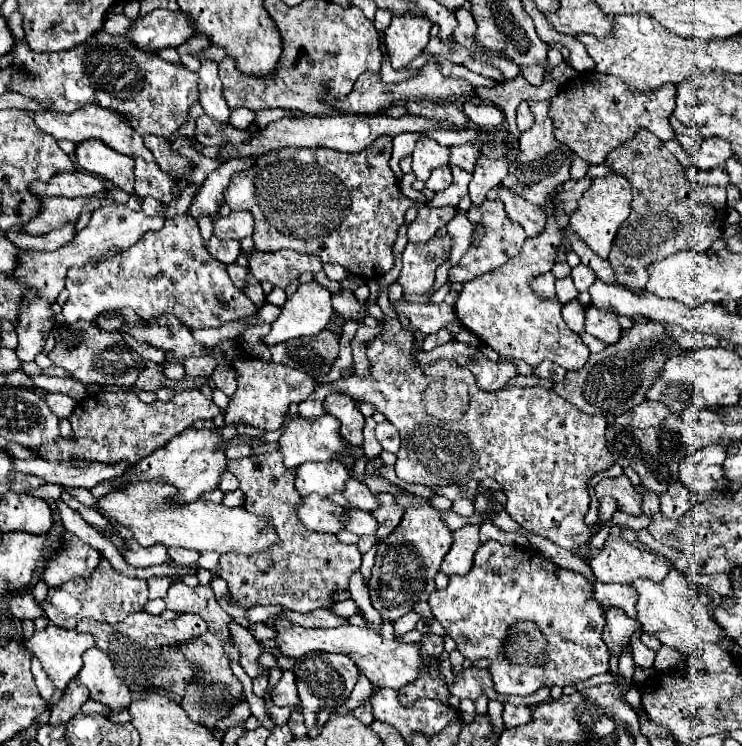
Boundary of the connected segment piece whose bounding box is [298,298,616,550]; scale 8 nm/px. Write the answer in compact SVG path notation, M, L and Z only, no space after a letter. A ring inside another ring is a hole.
M380 298L380 308L384 312L384 328L382 332L372 338L366 346L368 360L372 362L372 376L370 378L342 378L338 382L316 386L316 390L298 404L298 412L302 418L318 418L326 414L324 398L332 392L350 394L358 402L370 402L378 408L378 412L386 414L386 418L398 428L402 444L398 450L396 460L396 474L406 482L416 482L432 488L438 496L448 500L458 498L474 498L478 494L478 482L484 478L494 478L502 492L506 494L504 510L516 520L524 530L548 538L560 548L578 550L584 546L594 530L584 522L588 512L588 490L586 482L602 472L608 470L616 456L612 456L606 448L606 416L592 416L556 392L534 386L534 388L502 388L498 392L484 392L478 388L474 374L470 374L464 366L458 366L452 360L436 360L430 366L420 366L414 362L414 332L402 328L392 304L388 298ZM434 382L434 408L432 412L426 408L424 394L426 388Z

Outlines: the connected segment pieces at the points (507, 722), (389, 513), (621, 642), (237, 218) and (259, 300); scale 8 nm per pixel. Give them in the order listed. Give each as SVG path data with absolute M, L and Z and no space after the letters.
M504 704L504 726L506 728L516 728L520 724L530 722L532 712L528 706L512 706L512 704Z
M378 494L378 498L382 500L382 504L378 510L374 510L374 518L380 524L376 536L380 540L384 540L400 524L400 520L404 516L404 508L396 502L396 498L392 494Z
M606 608L608 622L604 626L604 642L614 656L622 656L626 650L632 654L632 636L640 630L640 622L630 618L622 608Z
M246 210L230 212L228 216L220 216L214 222L214 234L218 238L236 238L242 240L246 236L252 236L254 218Z
M248 273L246 288L244 288L243 292L252 300L258 309L265 304L265 295L261 283L251 273Z

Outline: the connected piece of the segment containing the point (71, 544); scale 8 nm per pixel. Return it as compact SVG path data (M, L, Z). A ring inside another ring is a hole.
M64 532L62 542L64 544L52 554L40 576L50 588L62 586L74 576L88 578L88 574L92 574L96 568L96 562L100 562L100 552L84 544L78 536Z

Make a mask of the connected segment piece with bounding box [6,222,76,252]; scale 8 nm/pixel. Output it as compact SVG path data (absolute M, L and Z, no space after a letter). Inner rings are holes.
M70 222L66 226L60 226L56 230L52 230L50 234L44 236L30 236L30 234L20 234L20 226L12 228L6 232L6 236L24 250L56 250L68 242L74 240L76 236L76 222Z

